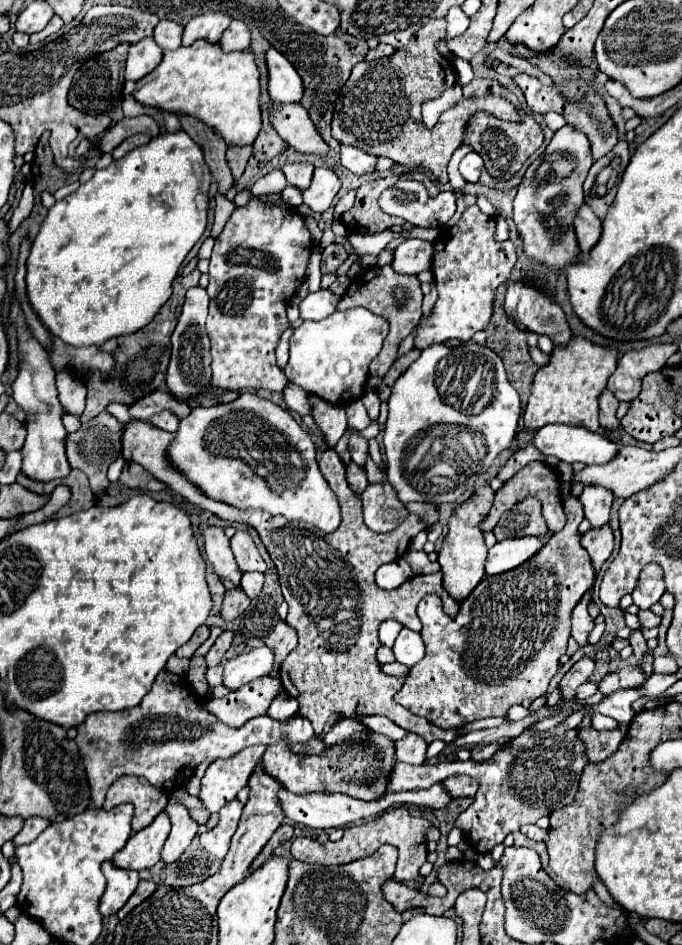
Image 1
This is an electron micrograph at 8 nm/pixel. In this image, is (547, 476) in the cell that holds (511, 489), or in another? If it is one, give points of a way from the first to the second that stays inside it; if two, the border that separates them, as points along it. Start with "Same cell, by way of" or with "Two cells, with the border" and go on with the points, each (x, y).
Same cell, by way of (531, 480)

